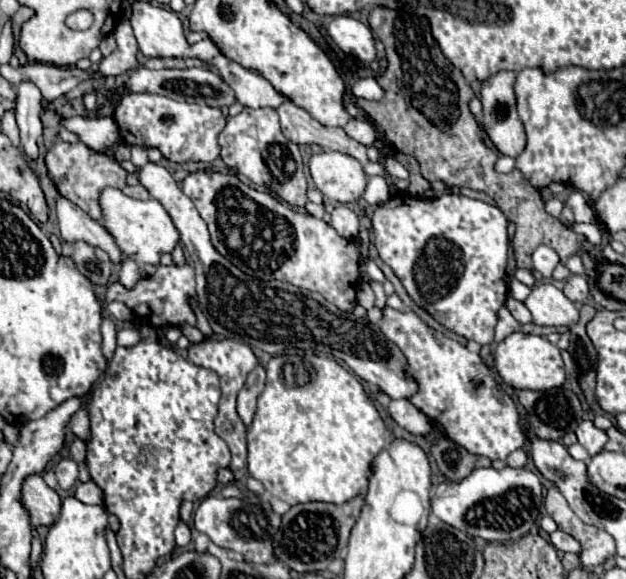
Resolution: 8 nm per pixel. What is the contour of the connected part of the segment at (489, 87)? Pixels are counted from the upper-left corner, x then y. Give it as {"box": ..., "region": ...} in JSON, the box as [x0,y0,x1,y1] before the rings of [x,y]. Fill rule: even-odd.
{"box":[480,72,526,156],"region":[[[498,72],[498,74],[490,76],[486,82],[482,82],[482,92],[480,92],[484,130],[490,136],[490,140],[494,142],[494,146],[500,150],[500,154],[506,154],[506,156],[518,156],[526,146],[526,134],[524,134],[522,120],[516,112],[516,98],[514,98],[514,90],[512,90],[514,76],[516,76],[514,72]]]}

